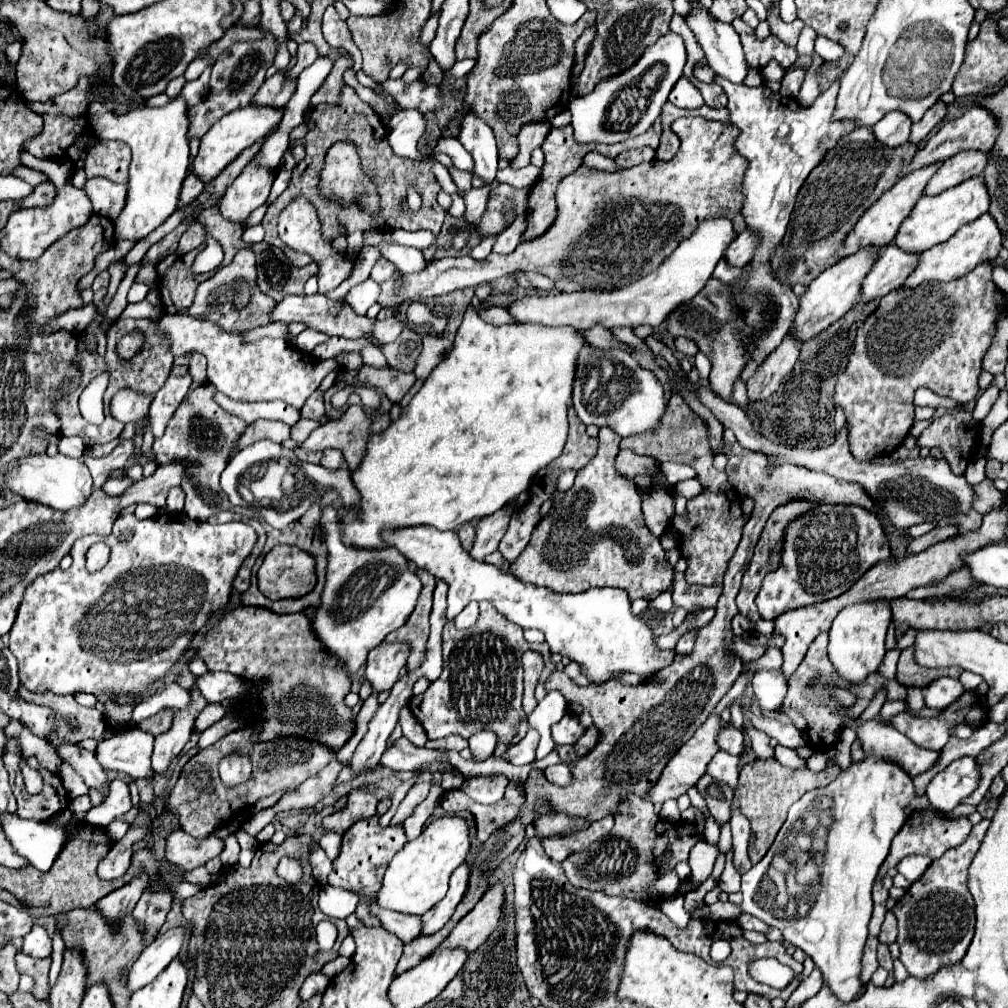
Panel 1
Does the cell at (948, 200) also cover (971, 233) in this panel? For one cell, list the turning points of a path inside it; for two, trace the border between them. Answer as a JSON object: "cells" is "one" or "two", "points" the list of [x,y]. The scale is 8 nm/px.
{"cells":"two","points":[[919,255],[932,248],[932,246],[937,246],[942,242],[946,242],[946,240],[950,240],[962,226],[973,222],[982,214],[988,212]]}

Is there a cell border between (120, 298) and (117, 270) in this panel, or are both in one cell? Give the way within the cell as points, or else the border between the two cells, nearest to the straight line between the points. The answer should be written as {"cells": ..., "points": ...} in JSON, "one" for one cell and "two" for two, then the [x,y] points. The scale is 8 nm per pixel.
{"cells":"two","points":[[107,306],[112,301],[114,295],[116,294],[119,284],[124,279],[127,273],[128,267]]}

